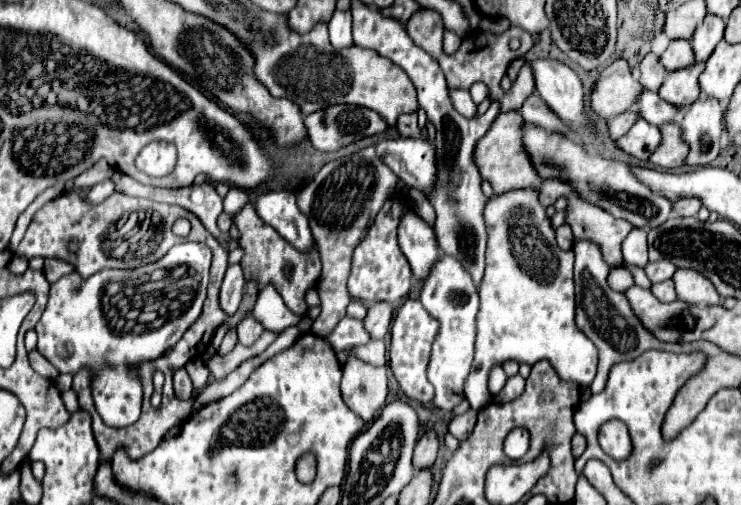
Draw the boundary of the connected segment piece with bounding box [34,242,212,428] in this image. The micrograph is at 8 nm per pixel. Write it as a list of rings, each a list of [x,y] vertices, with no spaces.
[[[184,242],[172,246],[164,258],[154,264],[146,264],[138,270],[104,270],[82,280],[76,272],[60,278],[50,286],[50,298],[42,318],[36,324],[38,352],[58,368],[60,374],[76,374],[80,368],[92,372],[92,398],[98,414],[108,426],[128,426],[134,424],[142,408],[142,382],[132,364],[156,360],[166,354],[186,332],[190,324],[202,312],[208,286],[212,252],[204,244]]]

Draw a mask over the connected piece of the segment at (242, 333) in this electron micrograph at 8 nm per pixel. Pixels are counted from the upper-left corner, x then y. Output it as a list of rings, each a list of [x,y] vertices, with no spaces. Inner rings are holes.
[[[248,316],[248,318],[244,318],[244,320],[238,324],[236,332],[238,332],[238,342],[240,342],[240,344],[252,346],[252,344],[260,338],[260,334],[264,332],[264,328],[262,328],[260,322],[256,322],[252,316]]]

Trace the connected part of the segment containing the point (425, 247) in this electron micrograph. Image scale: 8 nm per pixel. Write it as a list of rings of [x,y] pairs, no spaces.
[[[406,208],[402,212],[398,224],[398,242],[400,250],[410,262],[414,278],[422,280],[424,276],[428,276],[428,268],[436,264],[440,252],[432,226],[424,222],[412,208]]]

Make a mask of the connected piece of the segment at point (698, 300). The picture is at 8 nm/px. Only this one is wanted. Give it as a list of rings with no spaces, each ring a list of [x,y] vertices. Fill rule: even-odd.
[[[678,268],[672,276],[676,284],[676,294],[680,300],[688,304],[700,304],[700,306],[712,306],[718,304],[720,296],[712,282],[706,276],[700,276],[696,270],[688,268]]]

